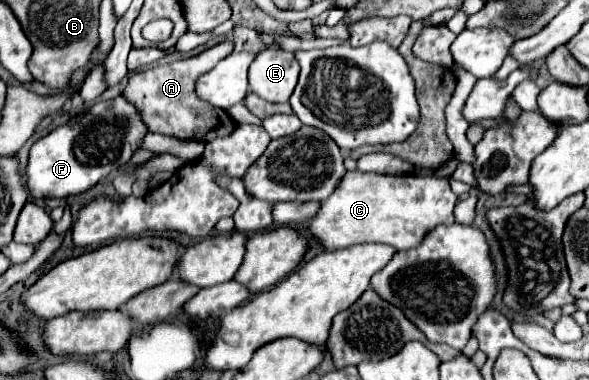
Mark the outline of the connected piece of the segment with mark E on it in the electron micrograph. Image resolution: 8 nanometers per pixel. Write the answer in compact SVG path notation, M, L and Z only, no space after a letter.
M271 46L261 50L249 66L249 88L267 102L289 100L299 76L299 64L291 52Z

